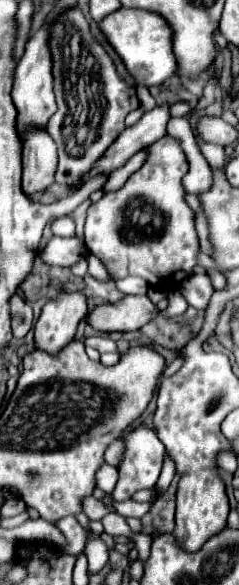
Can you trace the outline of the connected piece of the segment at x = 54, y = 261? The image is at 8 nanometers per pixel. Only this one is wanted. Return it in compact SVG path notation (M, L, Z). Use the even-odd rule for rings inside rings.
M52 237L48 241L48 245L40 251L40 259L46 265L58 265L58 267L72 267L82 253L82 245L78 237Z

